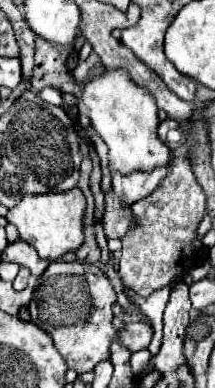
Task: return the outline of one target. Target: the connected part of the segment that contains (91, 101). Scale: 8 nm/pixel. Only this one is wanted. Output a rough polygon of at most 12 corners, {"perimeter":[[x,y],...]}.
{"perimeter":[[107,68],[79,98],[109,174],[169,164],[145,86]]}

